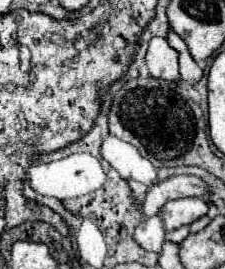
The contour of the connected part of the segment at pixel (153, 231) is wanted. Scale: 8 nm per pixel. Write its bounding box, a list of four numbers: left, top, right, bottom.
[133,216,165,252]

